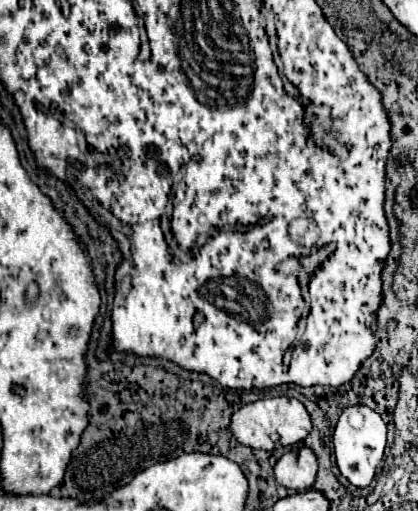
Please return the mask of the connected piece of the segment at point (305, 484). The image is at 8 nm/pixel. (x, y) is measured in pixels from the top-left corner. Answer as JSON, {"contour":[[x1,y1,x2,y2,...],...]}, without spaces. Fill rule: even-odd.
{"contour":[[294,448,286,452,274,466,274,478,280,486,296,492,306,492,312,488,318,472,316,456,310,448]]}

